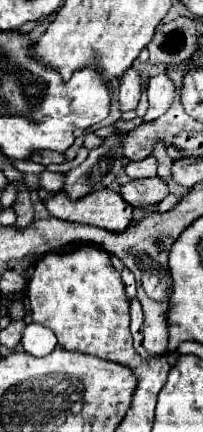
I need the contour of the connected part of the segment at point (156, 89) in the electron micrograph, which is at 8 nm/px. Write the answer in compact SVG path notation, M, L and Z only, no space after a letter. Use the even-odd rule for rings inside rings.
M162 72L156 78L150 78L146 94L148 94L148 112L144 114L142 120L152 122L170 108L170 102L174 100L174 84L166 78L166 72Z

